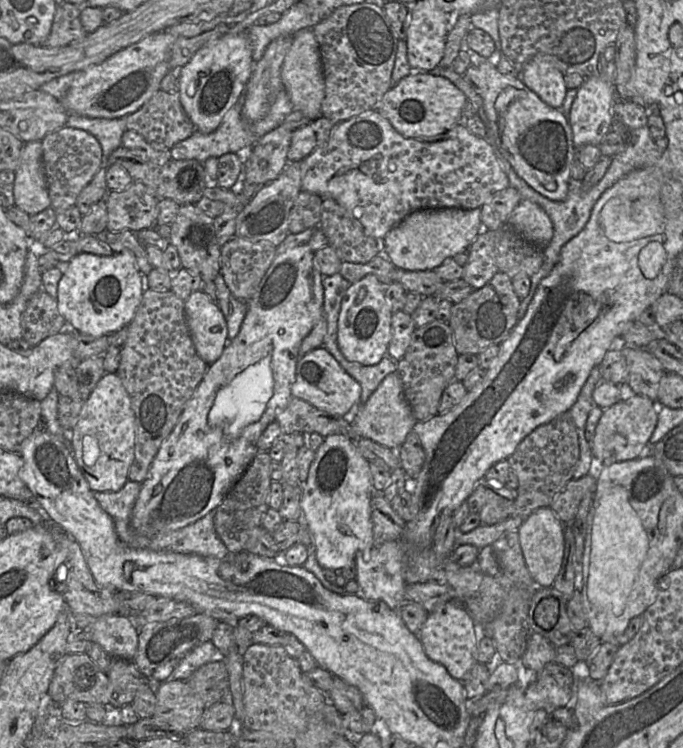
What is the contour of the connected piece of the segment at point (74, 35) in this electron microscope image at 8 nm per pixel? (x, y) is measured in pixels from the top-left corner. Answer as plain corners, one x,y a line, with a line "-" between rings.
67,1
57,5
51,31
42,46
62,47
85,37
88,32
80,21
81,7

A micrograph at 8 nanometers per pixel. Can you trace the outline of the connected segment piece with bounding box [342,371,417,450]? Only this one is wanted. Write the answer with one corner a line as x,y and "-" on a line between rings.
397,371
388,374
365,403
359,403
356,409
351,409
342,417
350,423
357,437
371,439
392,450
400,448
417,422
405,397
402,380

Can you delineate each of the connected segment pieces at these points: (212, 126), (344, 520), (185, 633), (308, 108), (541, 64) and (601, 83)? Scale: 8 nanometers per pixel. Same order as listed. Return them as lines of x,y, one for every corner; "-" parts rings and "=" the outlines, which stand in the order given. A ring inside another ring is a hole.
245,32
240,33
233,33
233,34
226,34
214,41
210,41
203,47
201,47
193,56
192,58
186,63
183,67
179,69
179,93
180,93
180,100
183,109
185,110
186,114
192,121
193,125
195,126
195,130
199,130
200,132
204,134
208,134
213,132
218,128
218,126
221,124
224,116
226,113
234,106
234,104
238,101
240,95
242,92
245,92
245,85
247,81
249,80
252,70
254,66
254,61
252,59
252,48
249,42
249,39
-
190,84
195,85
195,93
193,95
189,95
187,92
187,89
189,88
=
342,434
325,437
315,451
306,481
301,485
301,510
313,542
319,565
342,569
352,563
359,551
371,551
373,523
370,502
374,493
370,462
359,452
355,442
=
195,614
183,619
169,619
164,622
141,625
138,629
138,647
133,663
138,671
158,685
165,682
178,662
196,646
211,641
217,622
206,614
=
302,28
293,35
292,44
282,64
281,80
294,110
301,111
311,121
322,116
325,83
319,45
312,28
=
531,58
520,72
520,79
546,104
561,109
567,92
564,74
549,58
=
591,76
584,79
577,89
576,97
568,115
572,129
573,143
576,148
591,144
598,146
601,139
611,130
615,118
613,107
616,104
616,91
613,83
599,77

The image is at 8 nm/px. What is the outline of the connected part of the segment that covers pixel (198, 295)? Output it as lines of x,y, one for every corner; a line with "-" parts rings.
197,290
184,301
186,323
196,353
208,365
220,358
228,339
225,317
203,291

